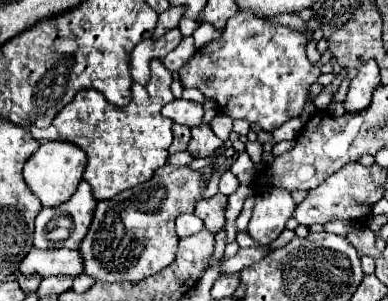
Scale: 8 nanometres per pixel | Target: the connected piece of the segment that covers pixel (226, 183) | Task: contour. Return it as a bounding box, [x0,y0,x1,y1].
[220,171,238,195]

